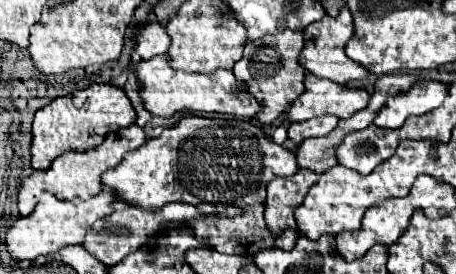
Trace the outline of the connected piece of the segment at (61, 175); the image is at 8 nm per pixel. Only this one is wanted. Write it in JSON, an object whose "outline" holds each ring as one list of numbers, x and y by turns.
{"outline":[[127,126,117,132,109,132,105,136,105,142,101,146,87,150,87,152,67,152,61,158,53,162,53,166,47,172,33,172,21,182,19,194,17,194,17,206,19,206,19,216,29,216,35,206,45,198,53,196,55,200,73,200,77,196,93,196,103,190,101,186,101,174,121,162,125,152,137,150,145,142,145,132,139,126]]}

